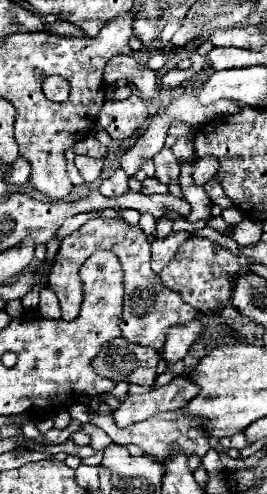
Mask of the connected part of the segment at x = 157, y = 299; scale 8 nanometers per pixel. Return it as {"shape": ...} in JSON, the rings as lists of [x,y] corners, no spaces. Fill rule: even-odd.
{"shape":[[[92,218],[80,230],[66,236],[56,254],[48,286],[60,300],[62,318],[70,320],[74,316],[74,280],[82,262],[96,250],[112,250],[124,268],[124,312],[122,312],[122,336],[128,342],[140,346],[152,346],[156,350],[164,348],[166,334],[176,324],[186,324],[198,316],[192,306],[182,302],[176,290],[166,288],[160,276],[150,268],[150,242],[140,226],[128,224],[124,218]]]}

